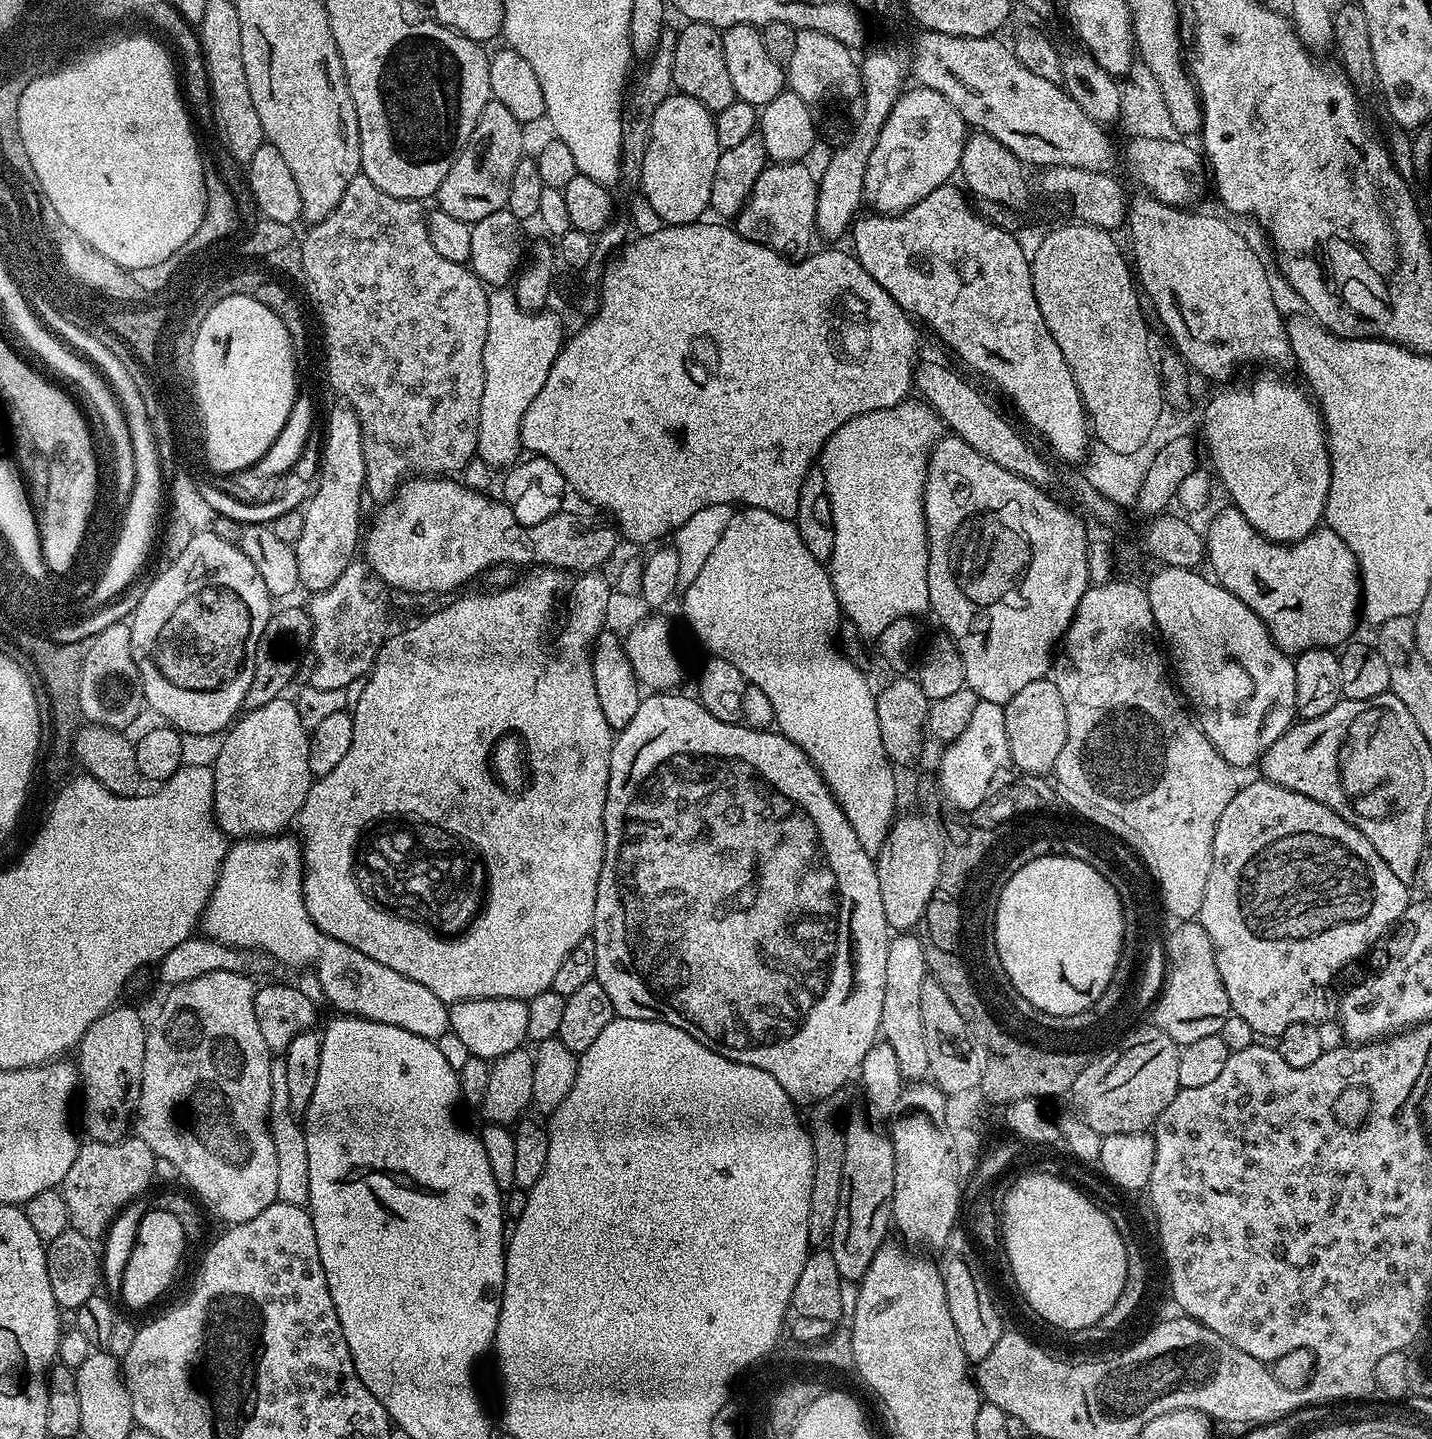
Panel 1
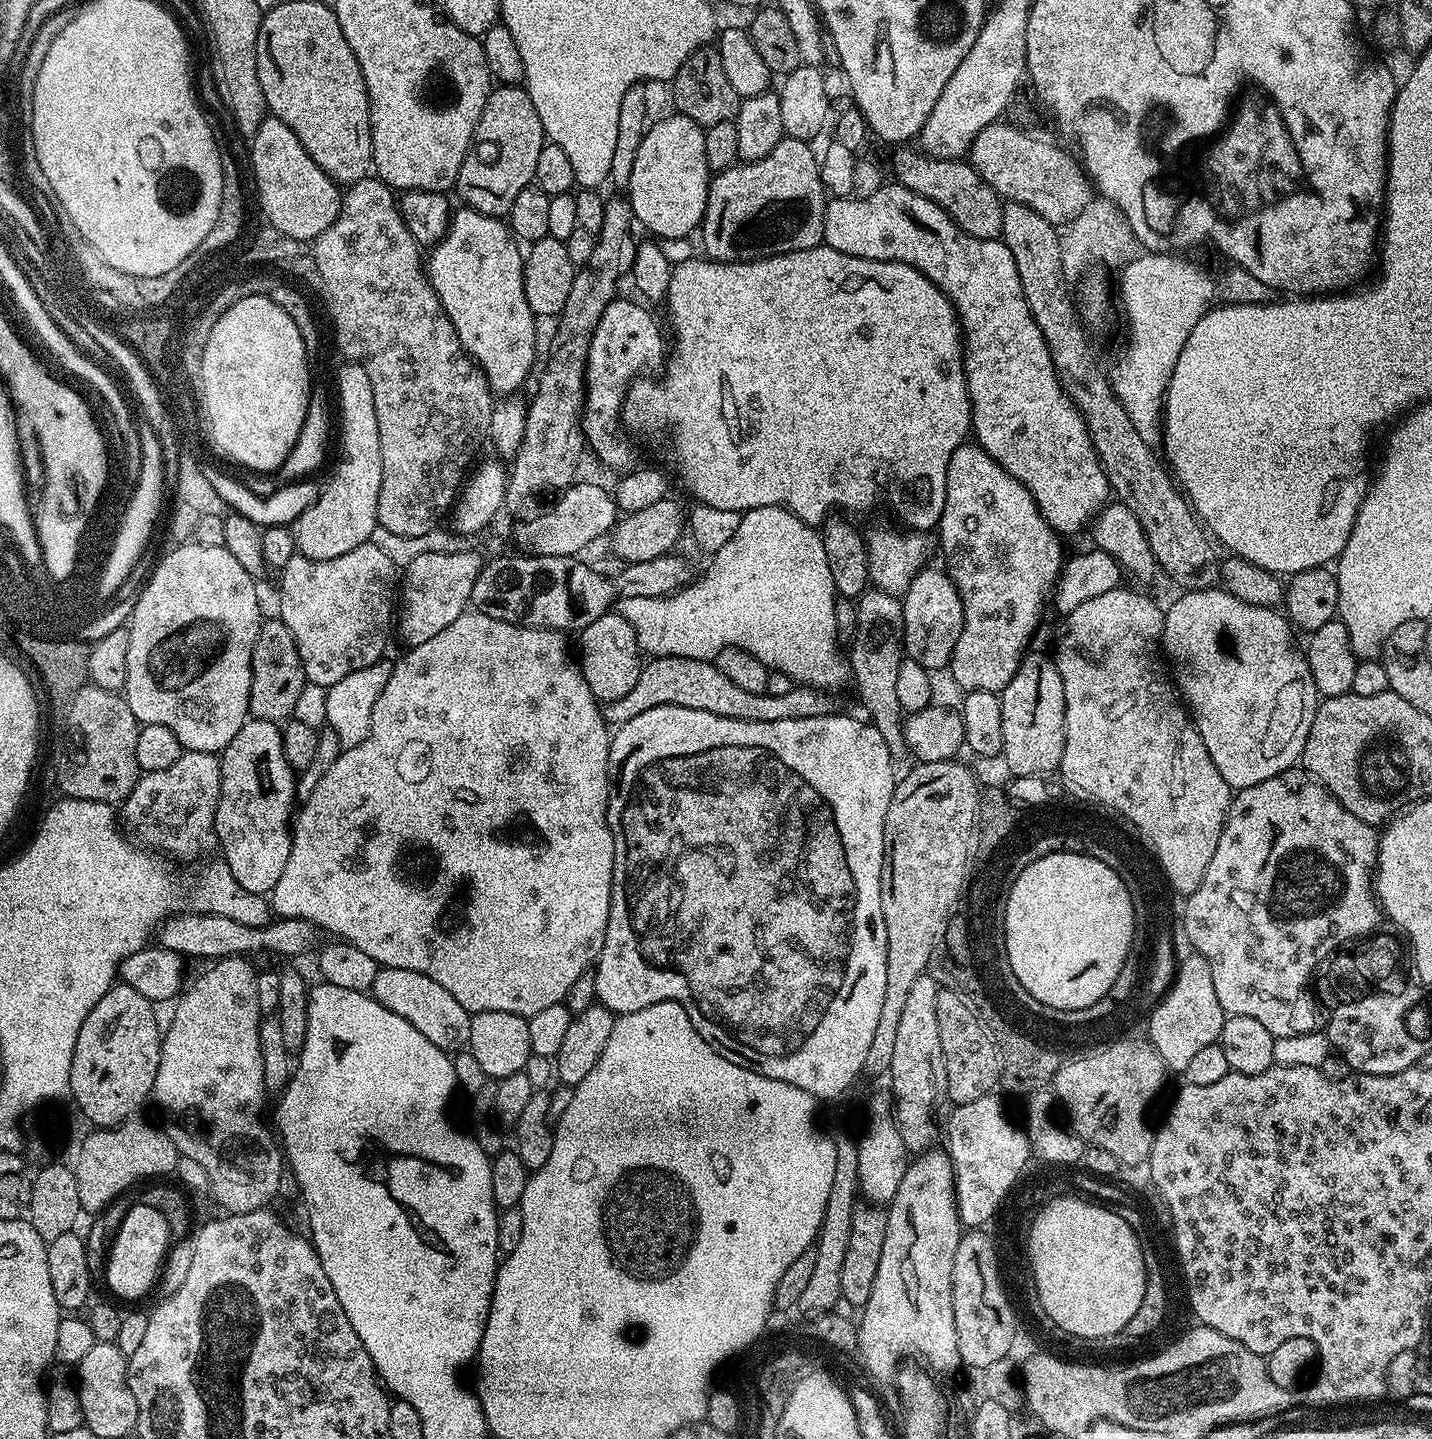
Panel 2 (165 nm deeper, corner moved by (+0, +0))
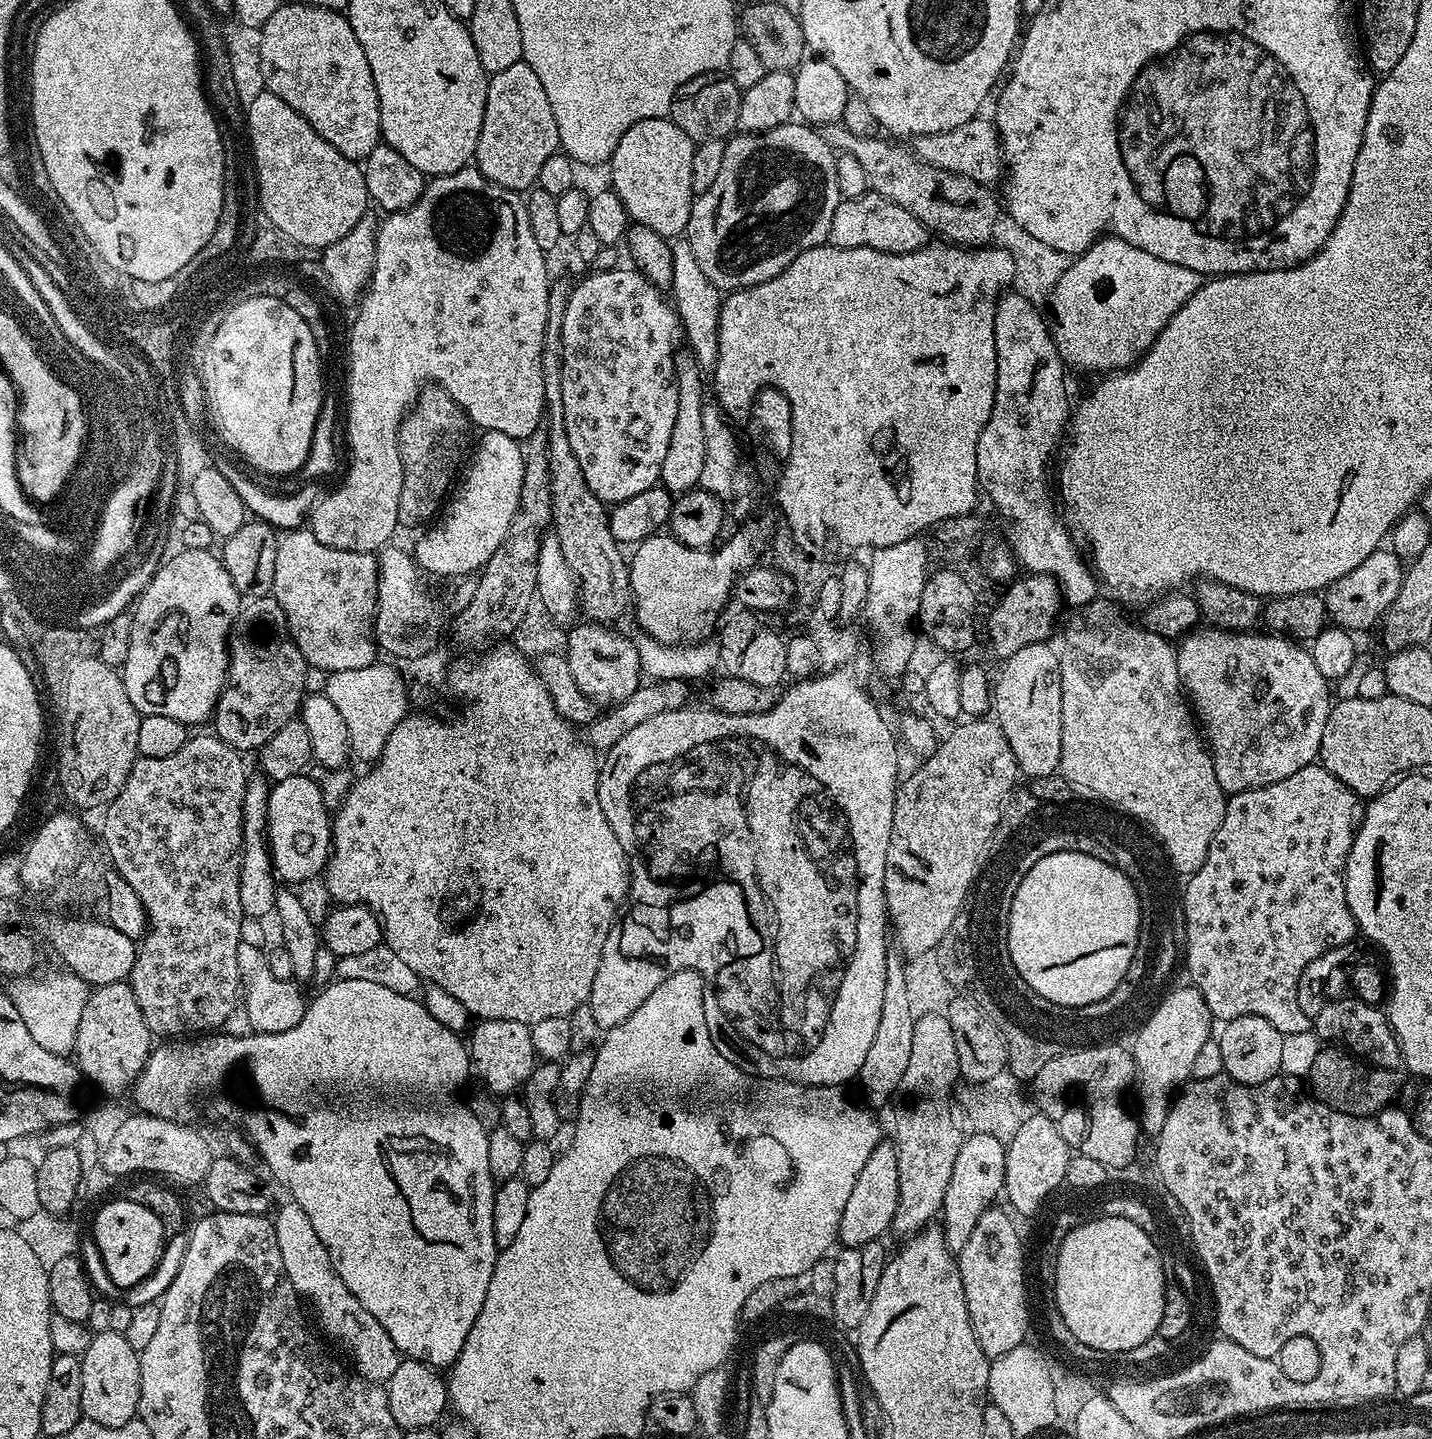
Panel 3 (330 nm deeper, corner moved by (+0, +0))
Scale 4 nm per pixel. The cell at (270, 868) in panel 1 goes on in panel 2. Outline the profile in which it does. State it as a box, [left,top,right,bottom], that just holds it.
[370,967,472,1054]

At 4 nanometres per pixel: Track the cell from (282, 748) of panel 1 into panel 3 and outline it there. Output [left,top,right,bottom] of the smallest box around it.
[240,774,278,918]

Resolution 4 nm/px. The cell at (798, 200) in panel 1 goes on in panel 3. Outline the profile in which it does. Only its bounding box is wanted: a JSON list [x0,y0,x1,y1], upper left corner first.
[686,122,842,288]

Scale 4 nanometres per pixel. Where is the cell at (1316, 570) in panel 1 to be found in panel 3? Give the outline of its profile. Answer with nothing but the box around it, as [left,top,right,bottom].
[1323,546,1406,634]

